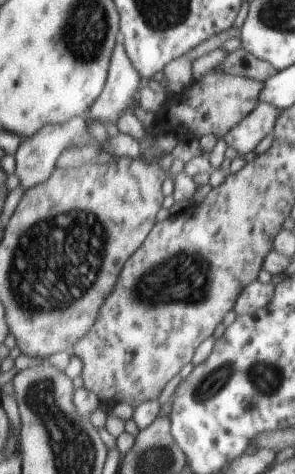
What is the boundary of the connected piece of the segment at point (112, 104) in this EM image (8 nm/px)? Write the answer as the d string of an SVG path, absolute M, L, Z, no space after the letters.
M118 41L115 49L108 76L108 81L104 93L97 99L96 104L92 106L88 119L91 121L98 121L102 124L117 123L128 113L135 111L135 98L140 105L141 81L143 81L142 74L133 66L127 51L121 41Z

